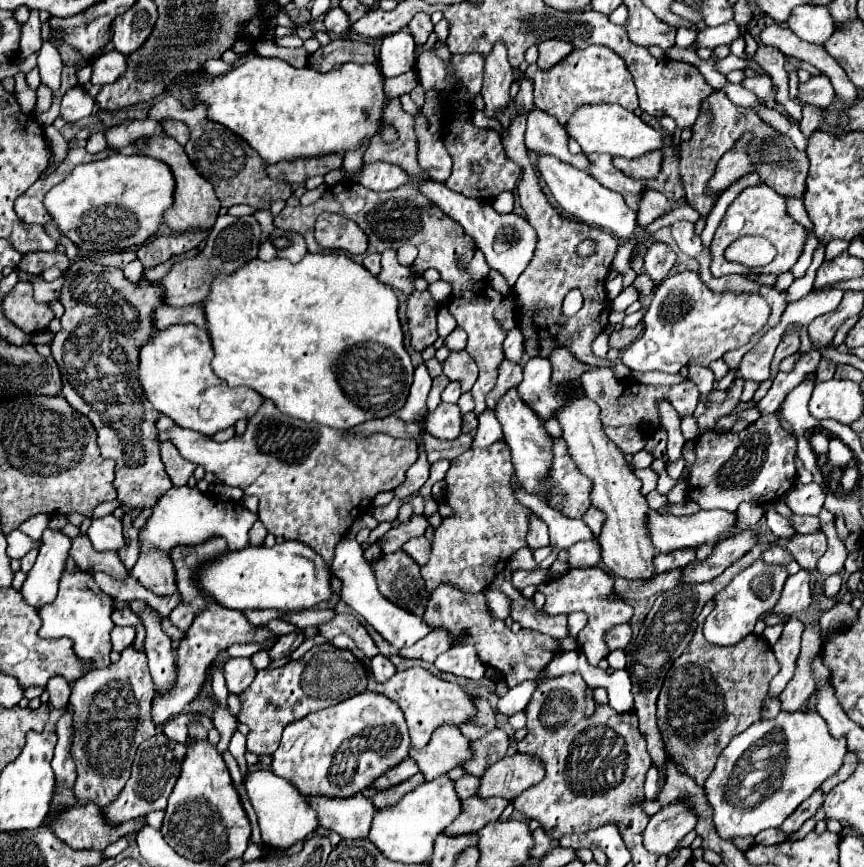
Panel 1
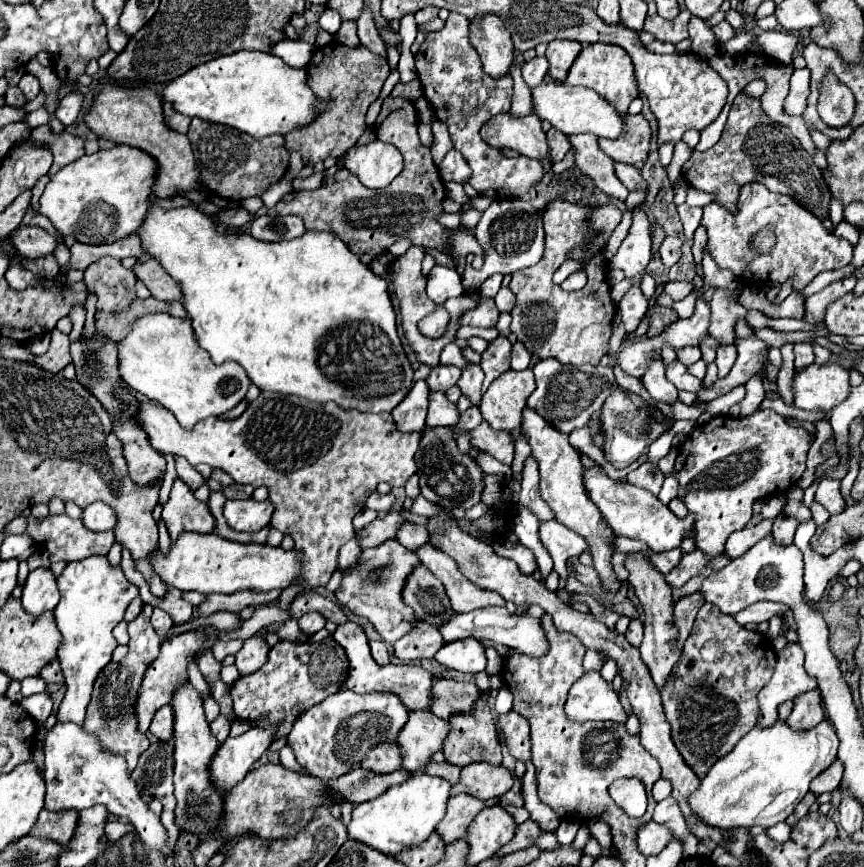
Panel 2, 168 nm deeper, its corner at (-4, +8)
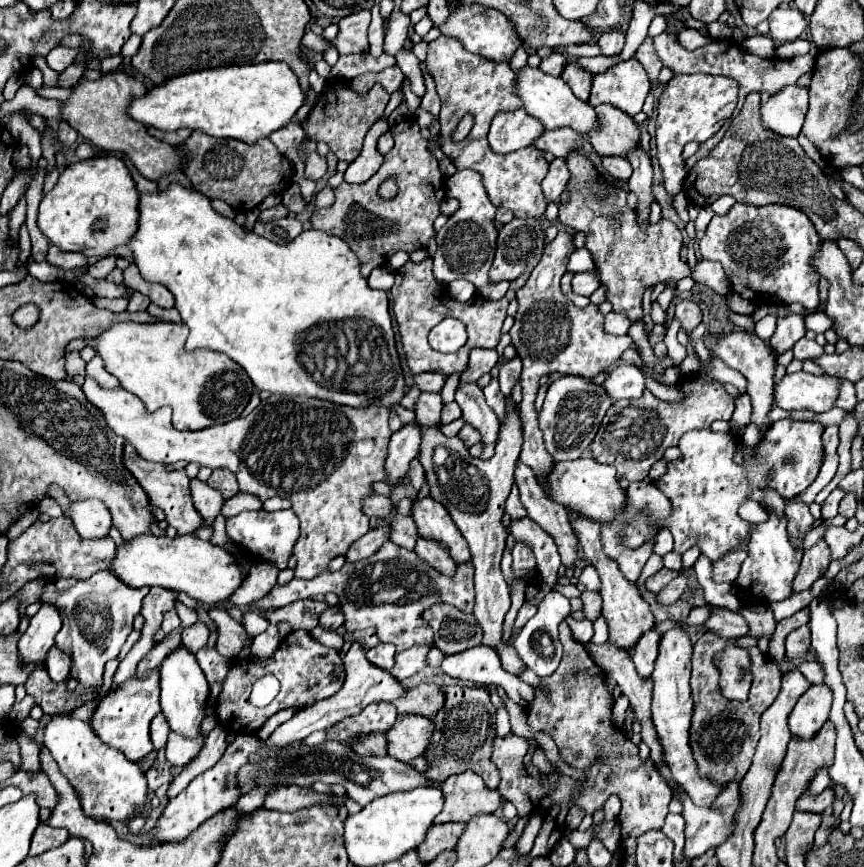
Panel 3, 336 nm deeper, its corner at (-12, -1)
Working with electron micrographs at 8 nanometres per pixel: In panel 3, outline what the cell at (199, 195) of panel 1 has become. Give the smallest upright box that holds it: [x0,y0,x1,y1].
[60,71,182,179]

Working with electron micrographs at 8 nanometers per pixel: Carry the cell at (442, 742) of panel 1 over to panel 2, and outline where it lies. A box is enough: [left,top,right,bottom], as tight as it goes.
[398,712,450,770]

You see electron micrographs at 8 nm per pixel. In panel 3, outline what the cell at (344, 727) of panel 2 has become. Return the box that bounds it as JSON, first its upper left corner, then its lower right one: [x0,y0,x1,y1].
[328,703,398,745]

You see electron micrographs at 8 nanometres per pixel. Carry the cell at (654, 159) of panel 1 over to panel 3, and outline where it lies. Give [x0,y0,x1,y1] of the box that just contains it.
[588,105,640,157]

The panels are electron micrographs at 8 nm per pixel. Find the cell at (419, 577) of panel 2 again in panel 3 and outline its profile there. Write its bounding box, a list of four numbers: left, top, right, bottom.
[424,605,482,655]

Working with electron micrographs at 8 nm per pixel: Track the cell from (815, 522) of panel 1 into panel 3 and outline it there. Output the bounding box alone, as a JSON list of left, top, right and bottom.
[712,549,748,583]

